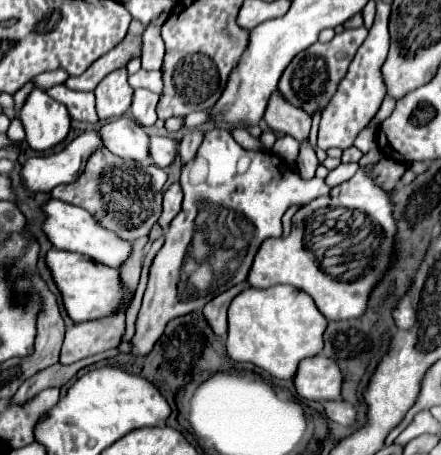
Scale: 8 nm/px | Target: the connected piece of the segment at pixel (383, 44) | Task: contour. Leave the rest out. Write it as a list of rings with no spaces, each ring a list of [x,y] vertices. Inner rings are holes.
[[[383,1],[377,3],[375,23],[369,29],[367,39],[363,41],[353,63],[349,65],[345,79],[339,83],[335,97],[323,109],[321,125],[319,125],[319,141],[317,141],[317,145],[323,151],[327,151],[329,147],[339,147],[339,149],[351,147],[353,141],[355,141],[355,135],[369,125],[369,121],[375,117],[375,113],[381,107],[381,101],[385,97],[385,85],[383,85],[383,79],[381,79],[381,65],[385,63],[387,49],[389,49],[389,31],[387,31],[389,9],[391,7],[387,3],[383,3]]]

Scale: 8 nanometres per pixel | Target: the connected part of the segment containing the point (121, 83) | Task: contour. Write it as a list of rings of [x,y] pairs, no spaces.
[[[117,69],[109,73],[95,89],[97,115],[101,121],[121,117],[133,99],[133,89],[127,83],[127,69]]]

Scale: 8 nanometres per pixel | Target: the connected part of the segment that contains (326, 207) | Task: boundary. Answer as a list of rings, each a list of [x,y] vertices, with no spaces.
[[[373,165],[361,167],[353,179],[333,187],[329,195],[317,197],[303,205],[293,215],[293,229],[289,237],[265,239],[255,255],[255,263],[249,273],[249,283],[257,289],[273,285],[293,285],[313,297],[319,311],[329,319],[357,319],[365,315],[369,303],[369,291],[377,287],[383,275],[393,267],[393,255],[397,255],[397,223],[393,219],[393,191],[383,191],[373,179]]]

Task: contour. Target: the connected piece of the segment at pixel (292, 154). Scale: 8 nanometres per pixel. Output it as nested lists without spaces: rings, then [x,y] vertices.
[[[283,135],[275,141],[273,149],[271,149],[275,155],[279,155],[283,161],[295,161],[297,155],[299,155],[299,143],[289,137],[289,135]]]

